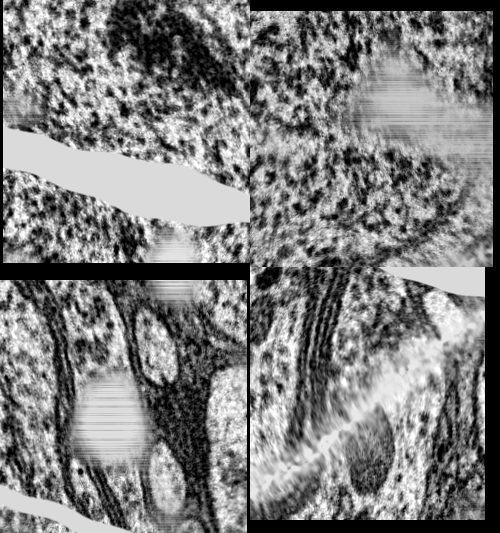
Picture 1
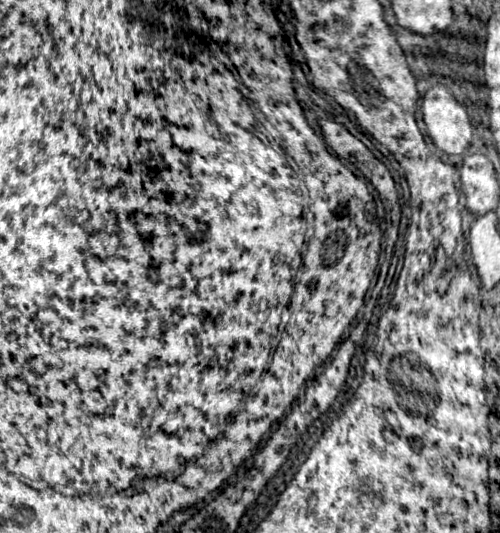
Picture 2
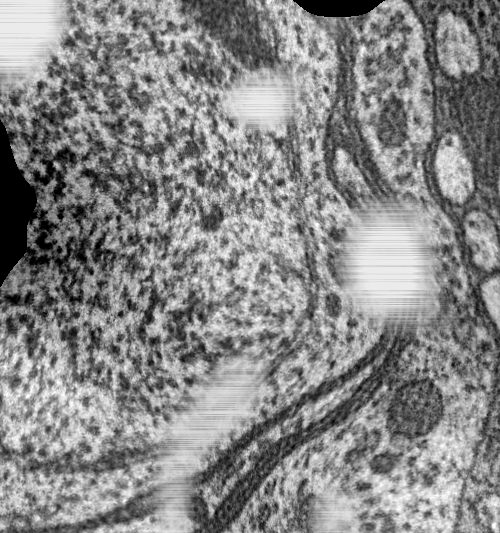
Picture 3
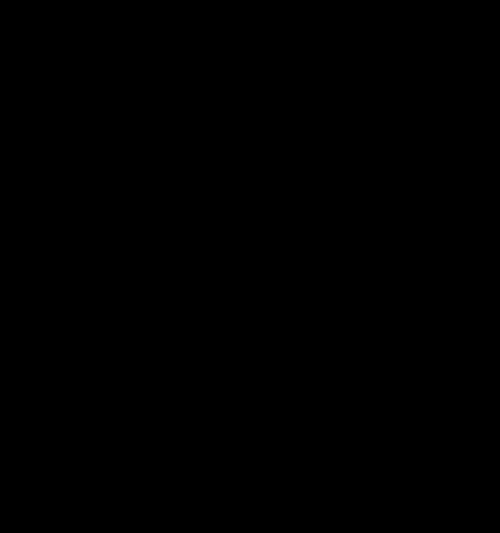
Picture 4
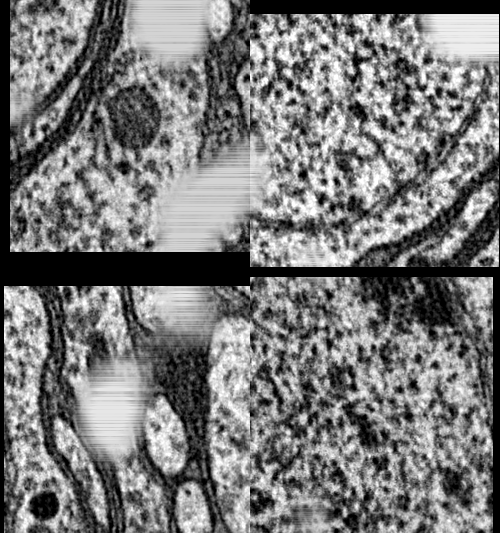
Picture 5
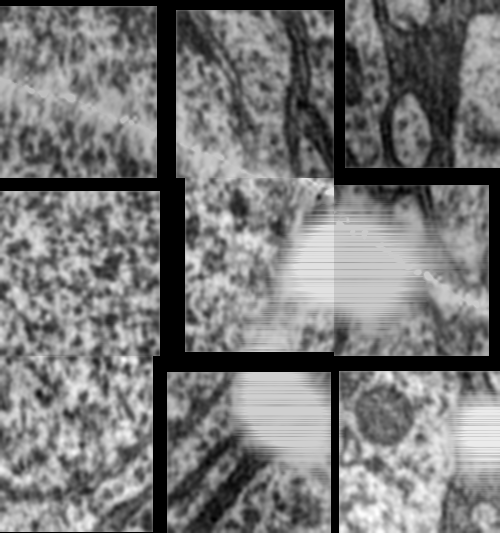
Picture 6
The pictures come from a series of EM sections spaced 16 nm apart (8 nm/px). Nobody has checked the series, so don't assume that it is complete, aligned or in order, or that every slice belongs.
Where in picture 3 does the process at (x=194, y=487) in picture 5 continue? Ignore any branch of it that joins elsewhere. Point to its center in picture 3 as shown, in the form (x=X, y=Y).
(x=482, y=240)

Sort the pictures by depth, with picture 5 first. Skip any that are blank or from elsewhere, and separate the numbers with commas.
5, 6, 1, 2, 3

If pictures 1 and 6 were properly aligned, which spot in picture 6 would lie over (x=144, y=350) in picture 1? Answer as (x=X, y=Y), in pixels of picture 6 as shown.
(x=392, y=1)

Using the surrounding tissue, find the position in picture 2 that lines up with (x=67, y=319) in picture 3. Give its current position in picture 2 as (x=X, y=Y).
(x=60, y=368)

